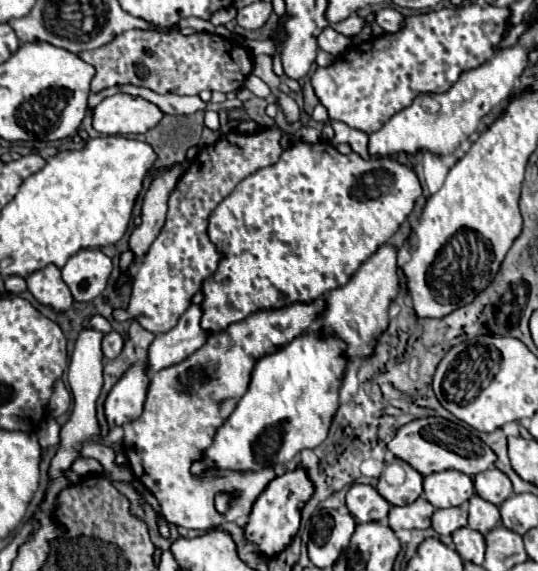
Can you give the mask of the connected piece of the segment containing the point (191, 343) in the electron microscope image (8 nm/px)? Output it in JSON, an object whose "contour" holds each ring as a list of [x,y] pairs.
{"contour":[[[191,305],[171,331],[155,335],[147,349],[147,371],[161,371],[165,367],[177,365],[201,349],[209,333],[201,329],[199,321],[201,307]]]}

